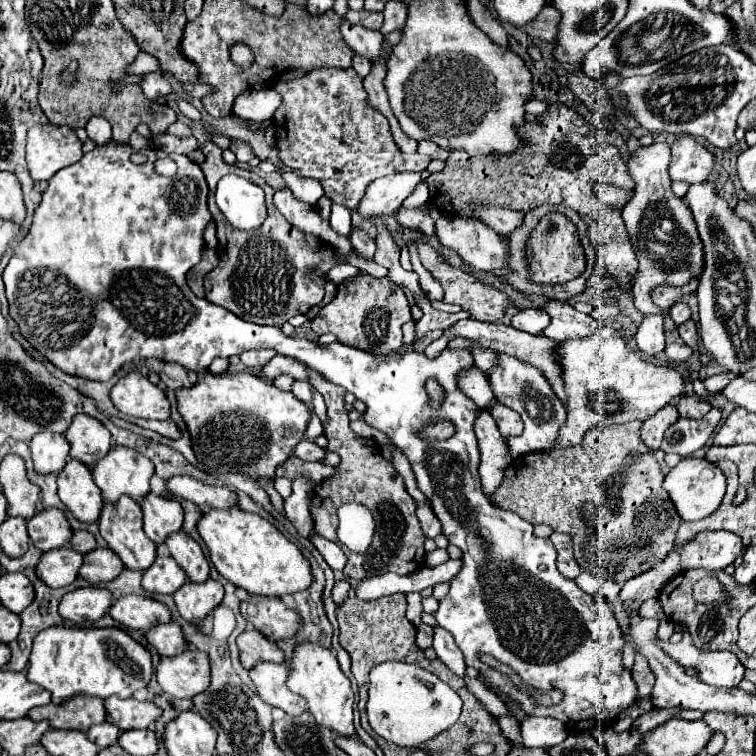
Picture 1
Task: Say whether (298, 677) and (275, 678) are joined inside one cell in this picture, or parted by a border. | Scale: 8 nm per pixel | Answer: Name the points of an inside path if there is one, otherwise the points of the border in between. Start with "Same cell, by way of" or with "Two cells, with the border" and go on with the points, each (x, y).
Two cells, with the border (288, 665), (289, 676), (285, 681), (286, 686), (293, 693), (301, 695), (301, 697), (304, 697), (306, 699), (307, 711)

